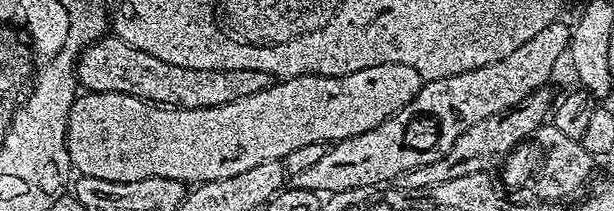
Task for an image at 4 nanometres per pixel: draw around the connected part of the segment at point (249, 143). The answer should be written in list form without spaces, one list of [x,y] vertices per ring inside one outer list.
[[[393,62],[392,64],[380,64],[376,68],[364,68],[360,72],[352,72],[348,76],[305,74],[299,78],[278,80],[264,92],[256,92],[256,96],[244,96],[244,100],[232,100],[232,104],[220,104],[216,108],[192,108],[191,110],[158,106],[154,102],[145,102],[136,96],[124,96],[120,92],[100,92],[99,94],[82,92],[75,97],[70,109],[70,119],[66,121],[66,147],[70,153],[71,167],[84,177],[122,182],[144,180],[146,177],[172,177],[185,184],[220,180],[224,176],[236,176],[240,172],[248,172],[248,168],[256,168],[256,164],[264,164],[264,160],[285,160],[292,152],[296,152],[296,148],[304,148],[304,144],[316,144],[317,142],[333,144],[356,136],[360,132],[368,132],[372,128],[376,128],[376,124],[394,117],[400,108],[404,108],[404,104],[408,104],[412,100],[412,96],[416,96],[416,92],[420,92],[423,81],[420,72],[416,72],[414,66]]]

